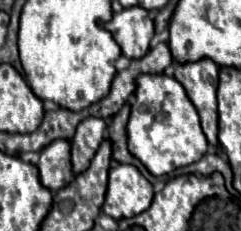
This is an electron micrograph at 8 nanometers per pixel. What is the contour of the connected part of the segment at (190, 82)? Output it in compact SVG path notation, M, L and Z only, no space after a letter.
M199 60L195 64L177 64L175 78L187 90L189 100L199 112L201 128L211 146L219 146L217 140L217 74L219 66L211 60Z

